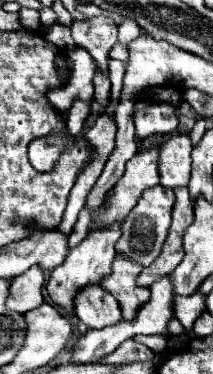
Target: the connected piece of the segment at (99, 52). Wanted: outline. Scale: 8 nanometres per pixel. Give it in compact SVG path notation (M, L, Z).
M106 16L86 18L82 22L76 20L72 24L72 38L100 64L101 70L108 75L108 52L118 42L118 26L114 24L114 20Z

